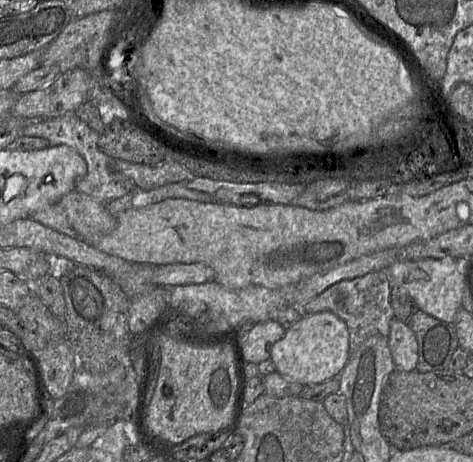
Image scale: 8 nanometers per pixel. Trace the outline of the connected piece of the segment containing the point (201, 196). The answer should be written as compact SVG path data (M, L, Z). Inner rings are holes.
M174 182L153 189L154 192L145 194L138 188L137 194L133 197L132 208L140 208L153 203L161 202L168 198L183 198L199 202L215 202L210 194L202 191L190 189L186 182ZM143 196L144 198L139 198Z

